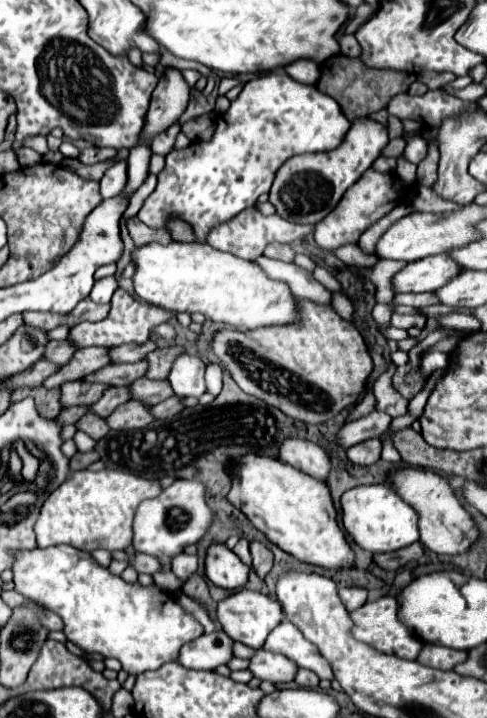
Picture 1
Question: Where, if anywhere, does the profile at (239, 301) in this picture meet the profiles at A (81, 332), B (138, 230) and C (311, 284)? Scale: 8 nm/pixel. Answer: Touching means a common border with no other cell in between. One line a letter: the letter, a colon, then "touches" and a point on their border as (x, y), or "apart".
A: touches (153, 304)
B: touches (155, 242)
C: touches (274, 278)

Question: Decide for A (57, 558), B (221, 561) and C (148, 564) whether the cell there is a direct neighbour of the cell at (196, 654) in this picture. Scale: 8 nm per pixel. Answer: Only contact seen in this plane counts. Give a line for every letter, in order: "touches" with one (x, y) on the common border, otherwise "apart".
A: touches (187, 642)
B: apart
C: apart

